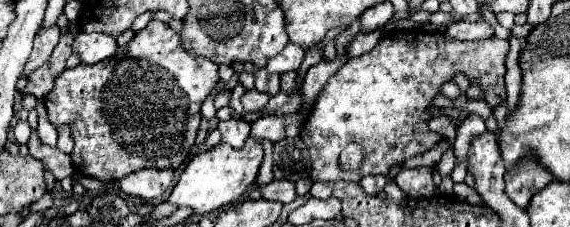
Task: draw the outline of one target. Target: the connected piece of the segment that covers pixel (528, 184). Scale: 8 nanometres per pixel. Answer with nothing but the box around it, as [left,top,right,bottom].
[506,164,552,208]

